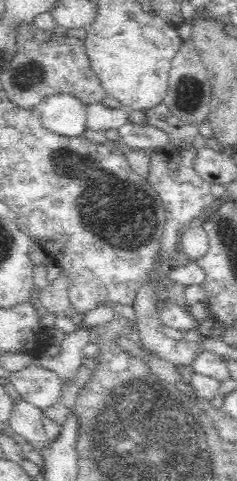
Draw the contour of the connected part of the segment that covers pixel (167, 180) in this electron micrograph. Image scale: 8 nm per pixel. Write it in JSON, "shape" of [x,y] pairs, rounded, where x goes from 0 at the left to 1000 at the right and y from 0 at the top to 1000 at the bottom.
{"shape":[[[692,214],[629,229],[612,239],[612,258],[679,268],[705,279],[705,293],[679,306],[624,314],[629,343],[616,374],[646,387],[679,412],[700,439],[696,489],[684,514],[654,534],[705,534],[709,524],[751,524],[751,495],[781,474],[823,466],[903,426],[911,416],[886,399],[886,383],[831,358],[819,345],[840,316],[895,304],[895,297],[857,287],[823,262],[755,254]]]}

